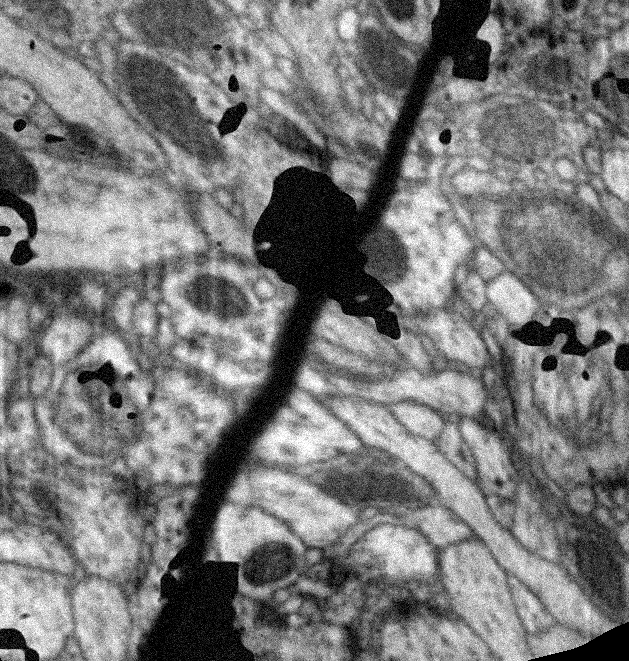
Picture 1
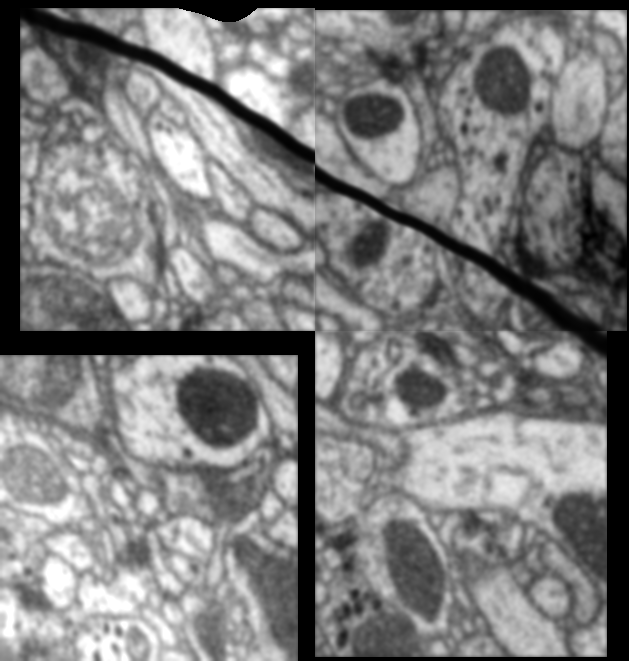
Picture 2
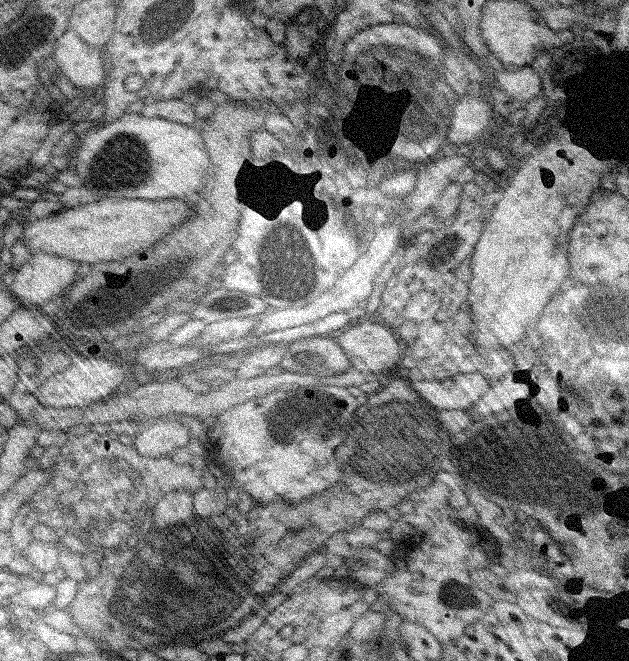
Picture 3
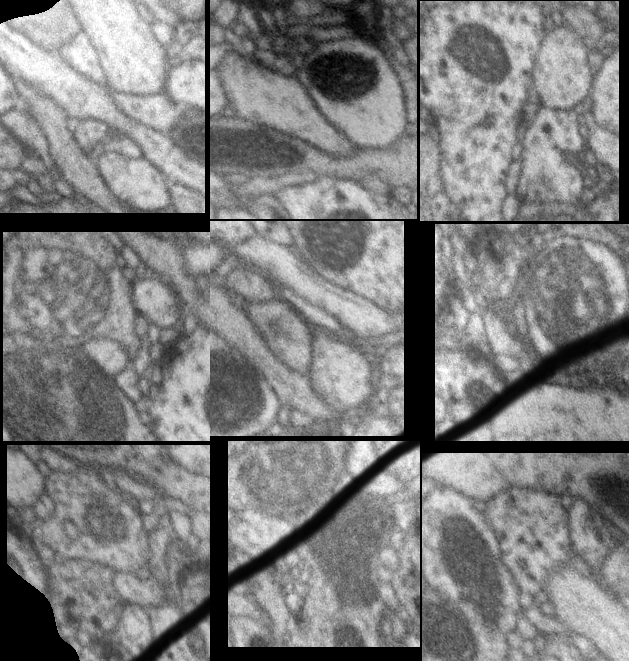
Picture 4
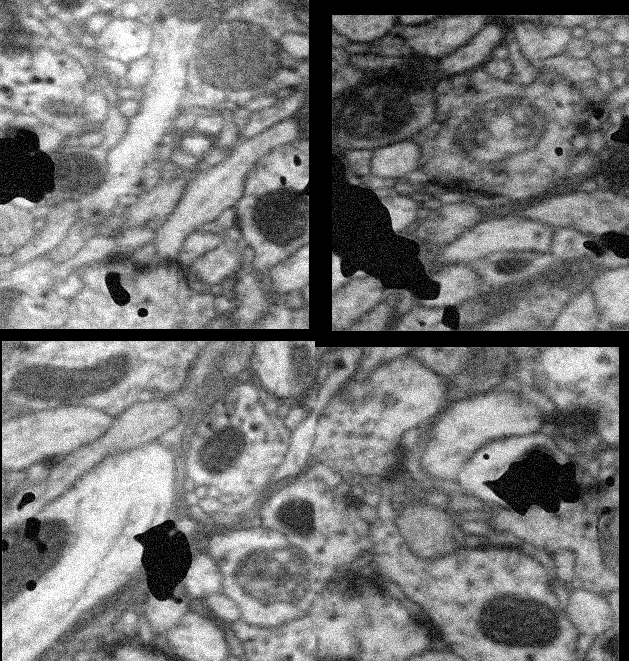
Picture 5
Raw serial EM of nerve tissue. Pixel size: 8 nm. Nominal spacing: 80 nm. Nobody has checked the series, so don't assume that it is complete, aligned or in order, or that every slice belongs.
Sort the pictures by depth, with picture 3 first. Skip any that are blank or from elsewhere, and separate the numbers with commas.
3, 4, 2, 1, 5

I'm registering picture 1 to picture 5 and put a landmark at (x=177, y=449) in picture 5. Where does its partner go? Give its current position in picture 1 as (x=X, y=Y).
(x=192, y=252)

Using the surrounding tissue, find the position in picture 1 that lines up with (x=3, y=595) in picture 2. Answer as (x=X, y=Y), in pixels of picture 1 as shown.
(x=535, y=8)

